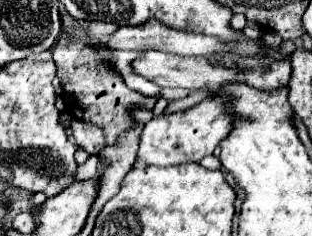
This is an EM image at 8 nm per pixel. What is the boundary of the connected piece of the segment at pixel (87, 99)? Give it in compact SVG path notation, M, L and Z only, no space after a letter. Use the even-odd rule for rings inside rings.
M72 43L70 47L56 47L52 55L58 67L58 77L62 81L62 97L66 101L66 111L76 119L102 125L107 146L113 145L116 135L120 135L120 131L128 127L128 123L132 123L130 113L126 111L128 105L138 103L146 109L152 109L156 103L156 99L142 97L138 91L128 89L122 77L112 69L109 61L111 56L106 57L90 45Z

